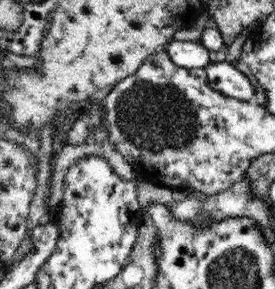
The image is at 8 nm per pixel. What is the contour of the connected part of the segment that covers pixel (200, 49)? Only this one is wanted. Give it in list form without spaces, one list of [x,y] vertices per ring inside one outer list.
[[[170,40],[165,49],[173,63],[183,68],[205,68],[210,63],[209,50],[199,41]]]

